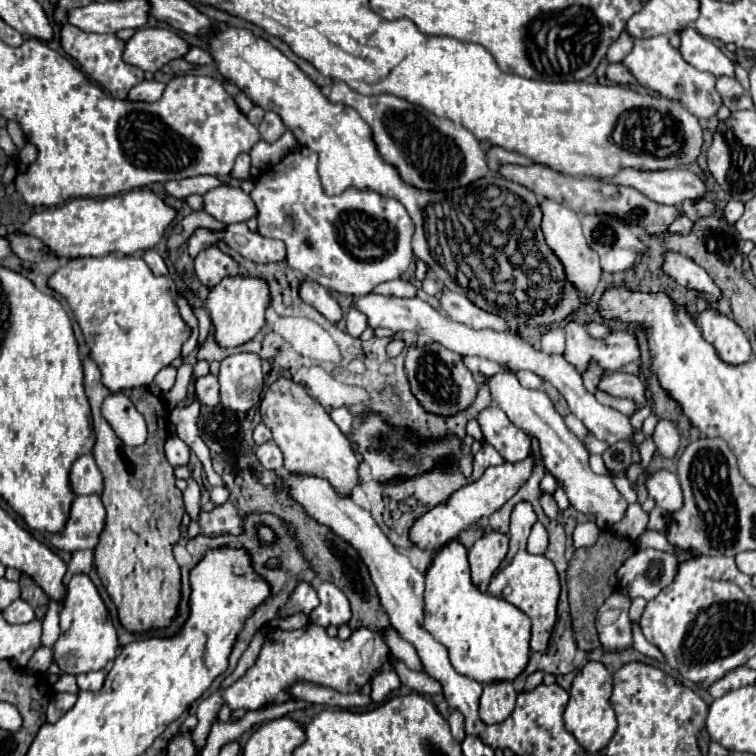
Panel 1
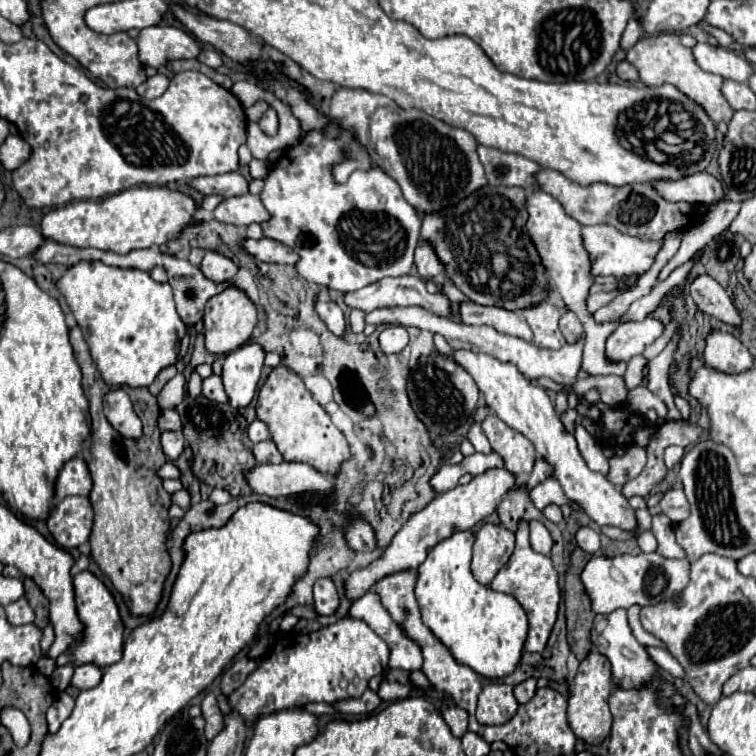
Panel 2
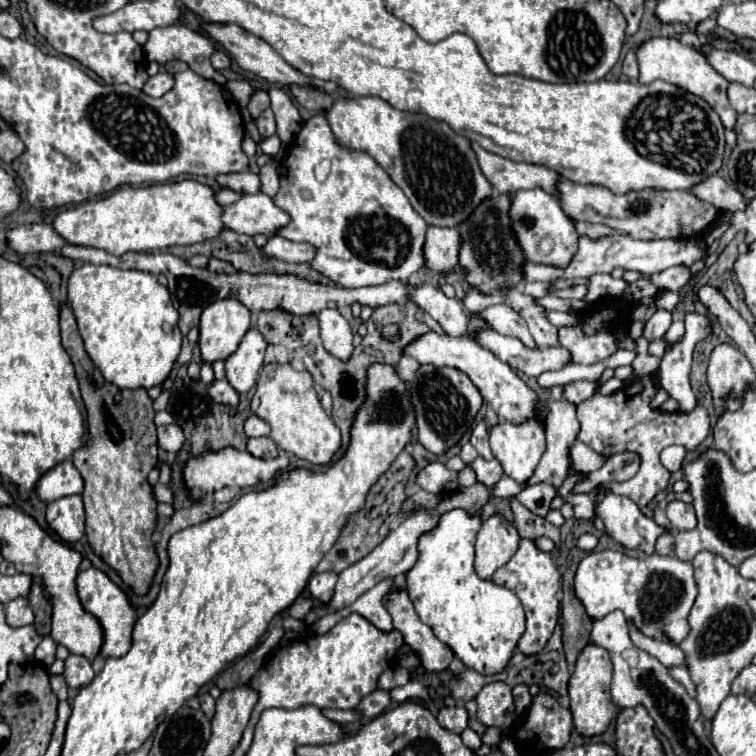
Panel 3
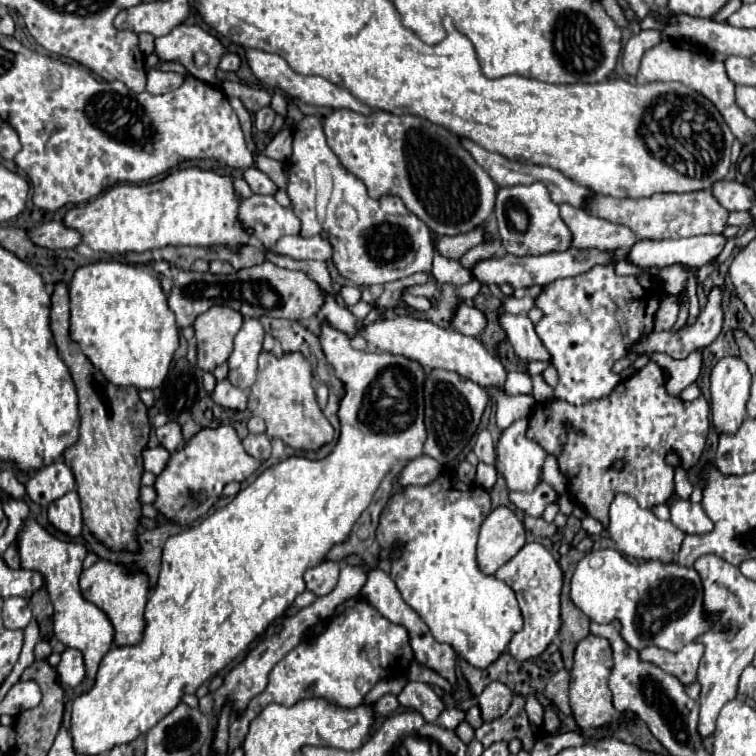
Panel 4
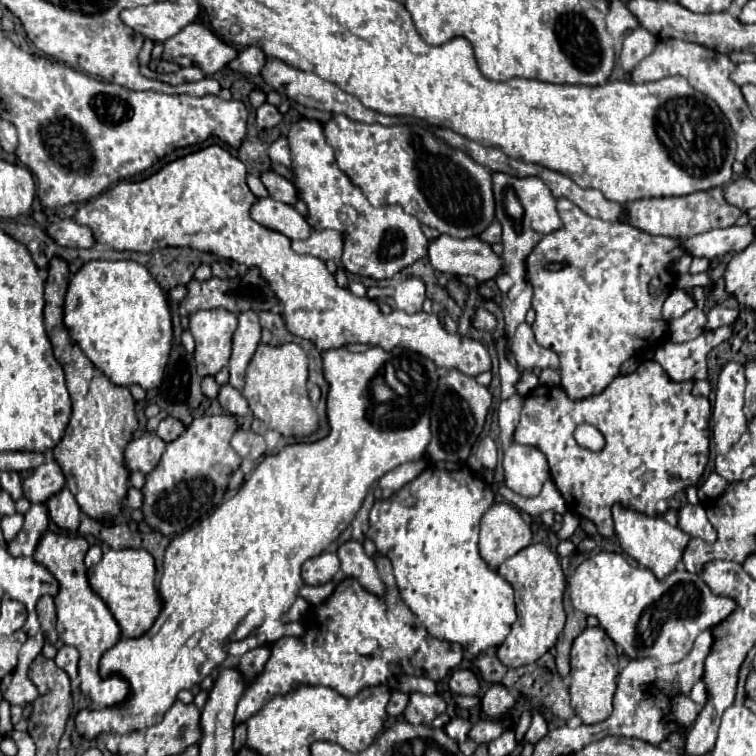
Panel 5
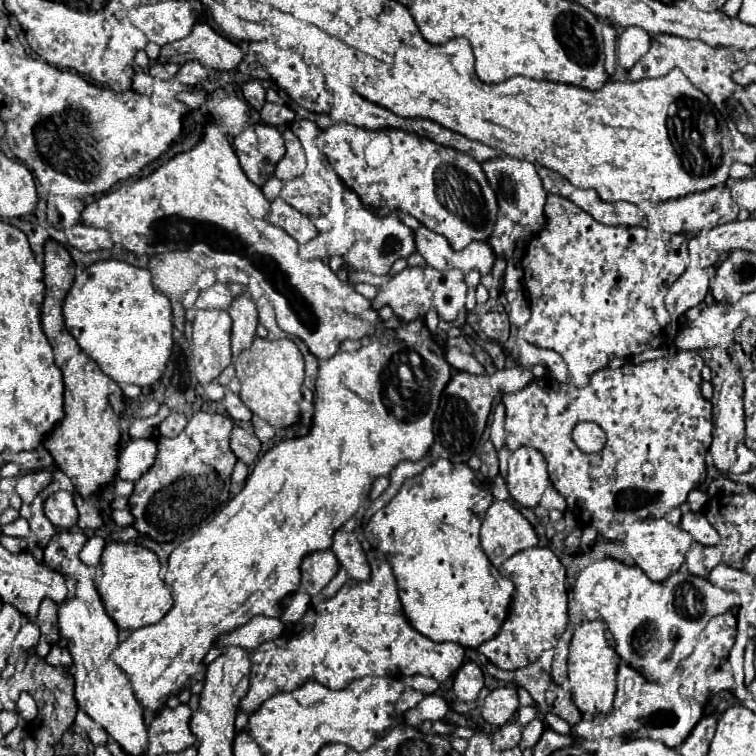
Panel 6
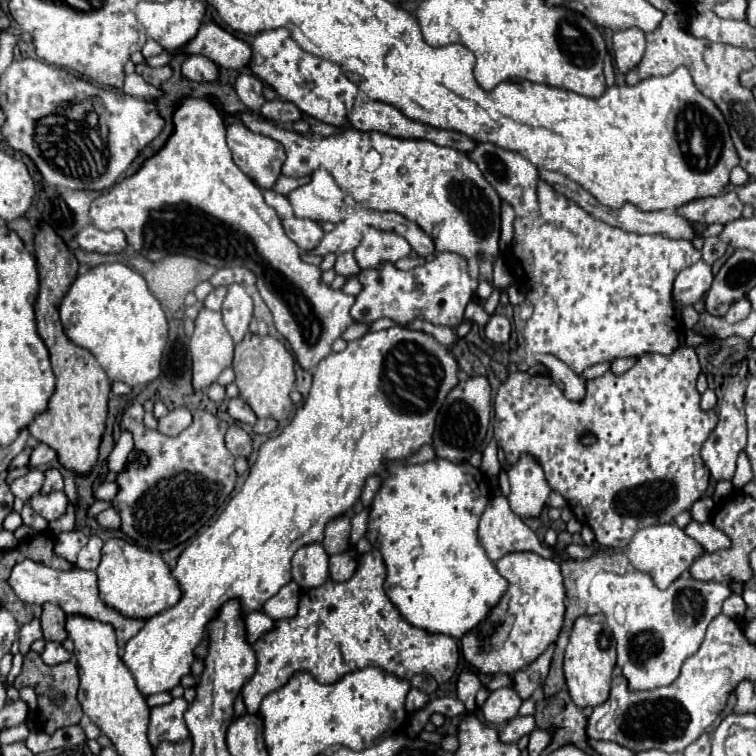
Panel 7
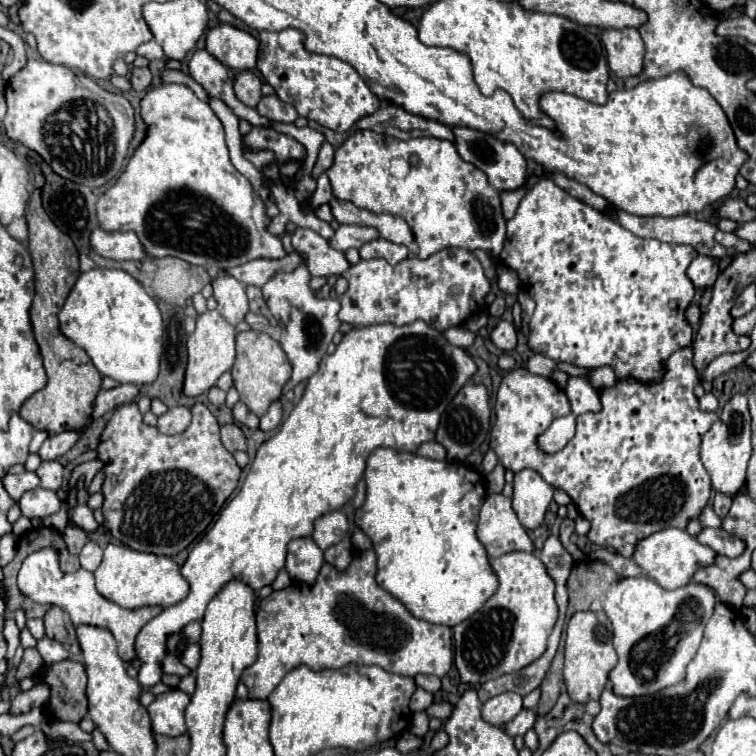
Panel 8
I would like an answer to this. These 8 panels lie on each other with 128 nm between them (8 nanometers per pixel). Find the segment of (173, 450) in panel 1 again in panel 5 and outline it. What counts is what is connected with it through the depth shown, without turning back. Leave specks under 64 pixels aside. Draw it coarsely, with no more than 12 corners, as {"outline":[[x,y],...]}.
{"outline":[[172,416],[156,428],[164,442],[176,440],[184,432],[184,424]]}

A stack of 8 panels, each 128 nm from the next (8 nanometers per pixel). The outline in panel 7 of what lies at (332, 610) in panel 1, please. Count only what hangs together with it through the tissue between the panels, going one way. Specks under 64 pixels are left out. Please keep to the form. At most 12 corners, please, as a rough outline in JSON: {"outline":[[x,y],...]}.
{"outline":[[306,544],[292,558],[292,580],[316,588],[328,578],[322,544]]}

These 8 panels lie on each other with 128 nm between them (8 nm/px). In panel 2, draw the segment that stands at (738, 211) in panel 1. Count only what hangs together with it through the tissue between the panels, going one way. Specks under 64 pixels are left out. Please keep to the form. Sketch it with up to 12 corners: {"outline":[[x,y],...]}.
{"outline":[[722,200],[682,236],[676,256],[660,270],[666,280],[676,266],[724,232],[740,204]]}

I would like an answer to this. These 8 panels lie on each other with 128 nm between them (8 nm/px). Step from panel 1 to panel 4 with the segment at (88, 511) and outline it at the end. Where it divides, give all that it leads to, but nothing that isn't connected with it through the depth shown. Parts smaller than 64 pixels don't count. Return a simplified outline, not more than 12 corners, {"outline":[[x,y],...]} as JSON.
{"outline":[[72,490],[48,506],[48,520],[68,536],[82,530],[78,494]]}

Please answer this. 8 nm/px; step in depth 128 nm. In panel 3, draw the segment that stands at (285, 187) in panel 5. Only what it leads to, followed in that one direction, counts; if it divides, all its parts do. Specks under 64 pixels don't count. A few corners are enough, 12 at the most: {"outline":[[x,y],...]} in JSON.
{"outline":[[254,172],[224,174],[220,186],[242,194],[260,192],[260,176]]}

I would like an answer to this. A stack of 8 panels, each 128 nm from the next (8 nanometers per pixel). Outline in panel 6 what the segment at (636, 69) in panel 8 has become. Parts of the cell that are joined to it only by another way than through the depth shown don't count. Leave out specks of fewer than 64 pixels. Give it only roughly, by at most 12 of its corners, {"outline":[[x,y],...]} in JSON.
{"outline":[[638,26],[618,38],[618,64],[630,70],[648,52],[650,36]]}

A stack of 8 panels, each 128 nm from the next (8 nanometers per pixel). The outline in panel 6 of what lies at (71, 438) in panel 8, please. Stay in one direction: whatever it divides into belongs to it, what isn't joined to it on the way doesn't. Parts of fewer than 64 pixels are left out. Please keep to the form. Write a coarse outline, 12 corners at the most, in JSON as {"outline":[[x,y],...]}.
{"outline":[[42,446],[20,452],[14,460],[24,470],[40,470],[54,462]]}

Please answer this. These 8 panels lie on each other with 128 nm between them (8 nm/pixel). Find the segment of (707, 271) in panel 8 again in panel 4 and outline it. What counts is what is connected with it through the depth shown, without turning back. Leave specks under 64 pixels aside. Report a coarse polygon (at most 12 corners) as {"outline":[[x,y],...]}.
{"outline":[[676,294],[664,296],[656,312],[654,332],[672,330],[680,312]]}

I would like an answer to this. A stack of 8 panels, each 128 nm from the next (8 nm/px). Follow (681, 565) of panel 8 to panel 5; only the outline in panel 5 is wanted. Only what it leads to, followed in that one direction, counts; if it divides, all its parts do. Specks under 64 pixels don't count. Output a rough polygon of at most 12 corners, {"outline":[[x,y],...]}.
{"outline":[[614,506],[618,542],[666,578],[690,536],[660,516]]}

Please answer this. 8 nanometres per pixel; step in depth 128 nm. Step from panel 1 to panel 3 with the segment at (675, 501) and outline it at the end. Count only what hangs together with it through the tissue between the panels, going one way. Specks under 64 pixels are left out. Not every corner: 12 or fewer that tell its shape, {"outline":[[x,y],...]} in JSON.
{"outline":[[670,502],[666,516],[674,530],[694,530],[692,504]]}

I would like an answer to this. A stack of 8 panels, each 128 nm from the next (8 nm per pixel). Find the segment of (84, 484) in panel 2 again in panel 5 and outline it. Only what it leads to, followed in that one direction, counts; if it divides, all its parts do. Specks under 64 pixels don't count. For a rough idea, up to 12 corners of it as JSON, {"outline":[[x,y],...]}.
{"outline":[[56,462],[38,466],[22,482],[32,504],[64,486]]}

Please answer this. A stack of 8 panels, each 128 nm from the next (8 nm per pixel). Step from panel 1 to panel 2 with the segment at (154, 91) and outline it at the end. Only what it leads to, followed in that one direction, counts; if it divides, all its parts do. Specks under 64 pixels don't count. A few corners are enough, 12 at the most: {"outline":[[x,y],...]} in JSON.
{"outline":[[164,74],[148,78],[136,88],[144,98],[158,98],[170,80]]}

